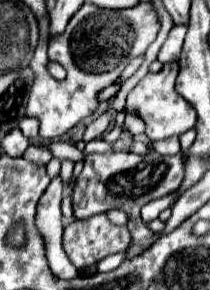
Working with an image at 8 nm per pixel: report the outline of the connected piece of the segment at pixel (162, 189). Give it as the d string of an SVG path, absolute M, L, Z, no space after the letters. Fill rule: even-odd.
M151 151L149 155L135 155L135 153L109 153L109 155L99 155L99 153L89 153L85 155L85 167L75 179L75 189L73 189L73 215L75 219L87 219L109 209L123 209L127 211L129 217L129 231L131 231L131 243L127 247L127 259L133 259L141 255L145 249L153 245L153 241L159 239L155 231L151 231L141 219L139 219L139 209L157 197L169 195L175 191L183 177L185 177L185 157L183 151L177 155L159 155Z

